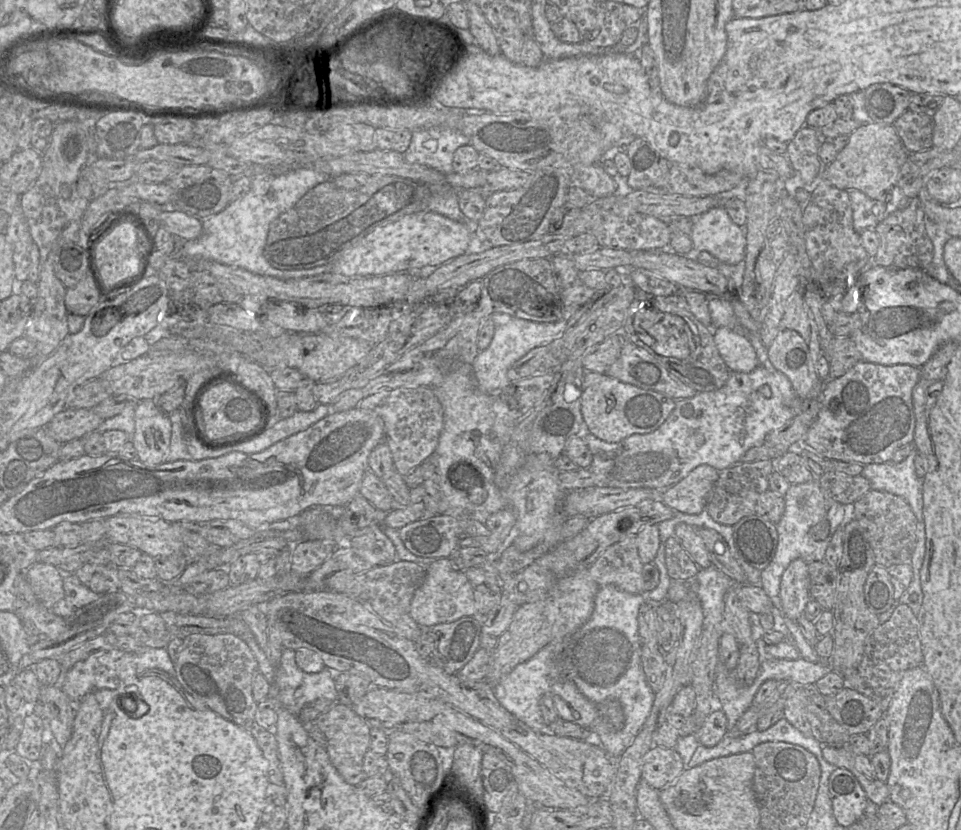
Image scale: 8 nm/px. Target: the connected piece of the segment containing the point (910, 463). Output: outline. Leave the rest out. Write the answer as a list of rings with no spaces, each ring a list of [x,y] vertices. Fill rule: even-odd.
[[[914,448],[913,451],[901,462],[893,463],[888,461],[885,463],[873,463],[863,466],[861,476],[866,478],[872,490],[885,491],[902,497],[912,509],[918,524],[923,520],[923,495],[922,495],[922,480],[915,472],[914,460],[918,451]]]

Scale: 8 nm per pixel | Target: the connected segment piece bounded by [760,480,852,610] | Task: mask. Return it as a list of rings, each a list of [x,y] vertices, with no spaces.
[[[816,480],[790,485],[783,498],[785,503],[784,512],[781,519],[775,524],[775,552],[768,566],[761,571],[760,575],[763,591],[774,607],[779,610],[781,610],[780,583],[785,569],[796,559],[801,559],[807,564],[823,561],[833,535],[850,518],[850,507],[852,506],[825,498]]]

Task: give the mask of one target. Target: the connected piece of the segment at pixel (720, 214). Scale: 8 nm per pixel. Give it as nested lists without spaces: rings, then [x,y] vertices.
[[[721,205],[692,217],[688,235],[694,251],[708,252],[724,264],[736,265],[745,258],[744,228],[734,223]]]

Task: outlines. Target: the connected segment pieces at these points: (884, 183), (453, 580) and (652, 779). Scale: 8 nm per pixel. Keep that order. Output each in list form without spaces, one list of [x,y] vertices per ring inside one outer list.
[[[868,122],[859,125],[835,160],[823,167],[821,179],[842,190],[859,190],[872,199],[888,201],[888,191],[897,184],[899,171],[908,155],[893,125]]]
[[[441,558],[427,565],[425,578],[414,594],[408,612],[422,628],[475,616],[477,611],[472,588],[464,571],[455,567],[451,558]]]
[[[653,746],[643,757],[641,778],[651,788],[660,791],[672,784],[685,769],[677,751]]]

